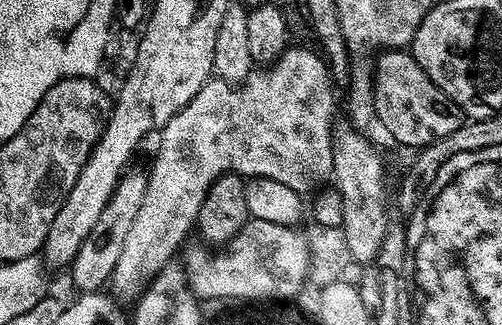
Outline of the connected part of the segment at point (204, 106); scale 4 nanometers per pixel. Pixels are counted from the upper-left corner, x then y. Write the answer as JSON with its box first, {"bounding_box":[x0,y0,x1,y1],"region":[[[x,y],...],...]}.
{"bounding_box":[110,45,334,300],"region":[[[296,45],[289,46],[288,50],[276,58],[275,63],[263,69],[253,70],[239,85],[213,77],[202,85],[202,89],[198,89],[198,93],[184,108],[174,113],[174,117],[170,117],[168,124],[159,132],[160,148],[156,151],[152,169],[147,172],[145,197],[135,204],[136,209],[131,212],[122,255],[114,265],[110,278],[110,288],[112,287],[113,291],[111,294],[117,300],[139,299],[152,278],[165,264],[173,260],[175,255],[172,254],[185,246],[184,238],[191,231],[193,234],[197,226],[207,191],[221,175],[235,173],[241,177],[273,179],[298,193],[315,192],[323,184],[320,182],[331,176],[334,86],[328,64],[315,50],[313,51]]]}

